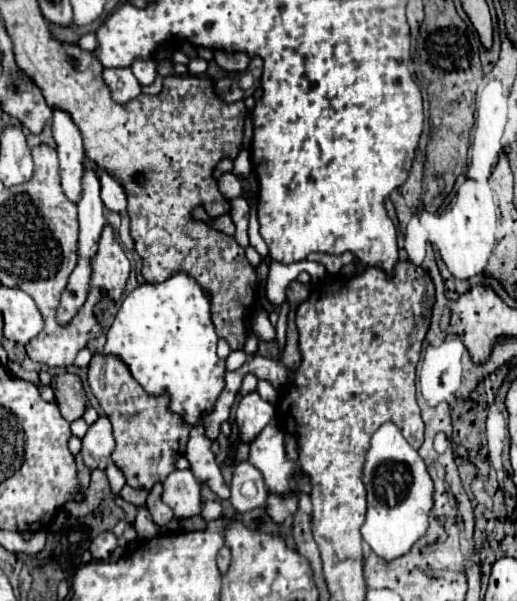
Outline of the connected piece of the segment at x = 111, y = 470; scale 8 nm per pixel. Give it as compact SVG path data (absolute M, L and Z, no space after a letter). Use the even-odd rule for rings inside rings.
M110 464L108 468L106 468L106 474L108 474L108 480L110 480L110 488L112 488L112 496L116 498L118 494L120 494L120 490L122 490L122 486L126 484L124 482L124 476L114 468L114 464Z

